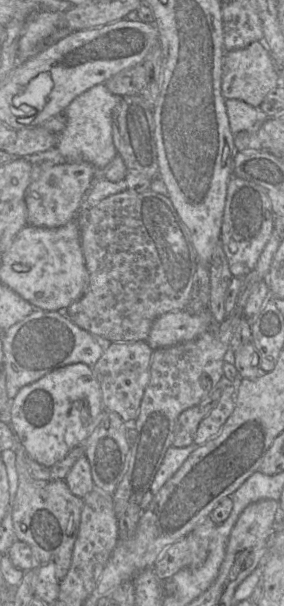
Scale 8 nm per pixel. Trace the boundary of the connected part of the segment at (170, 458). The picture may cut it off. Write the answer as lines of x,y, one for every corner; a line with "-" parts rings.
195,444
181,448
171,445
167,449
163,462
155,475
150,489
144,494
139,503
139,507
142,510
145,510
149,506
154,495
158,493
161,487
178,471
196,447

